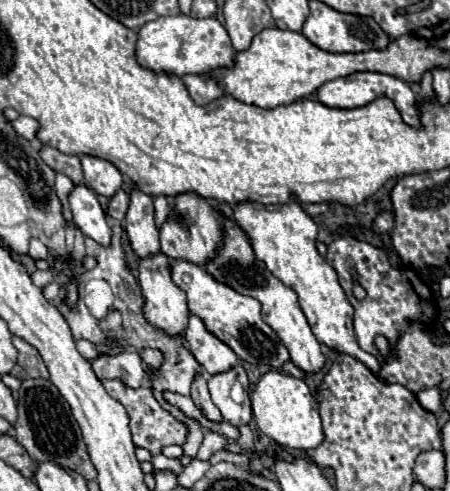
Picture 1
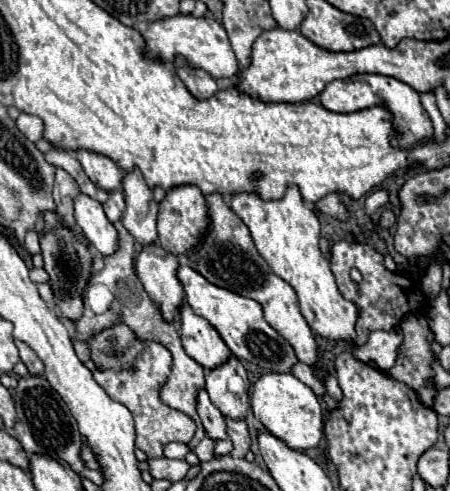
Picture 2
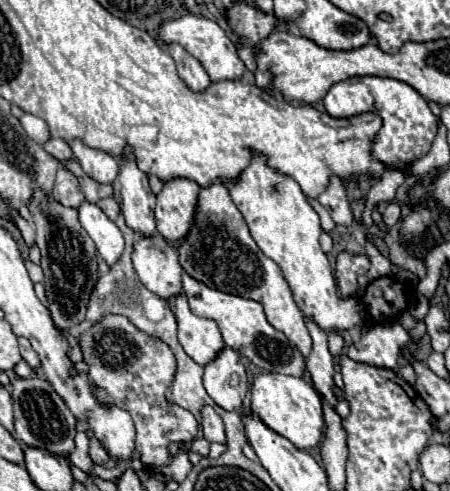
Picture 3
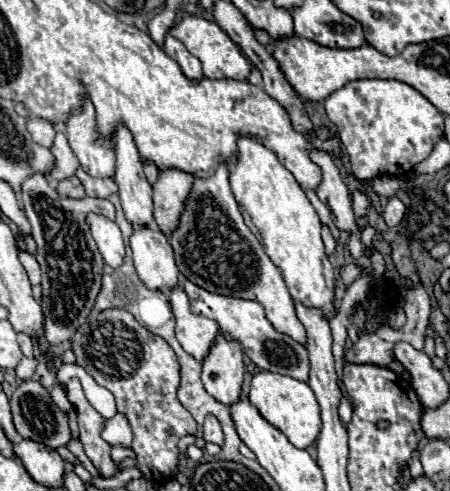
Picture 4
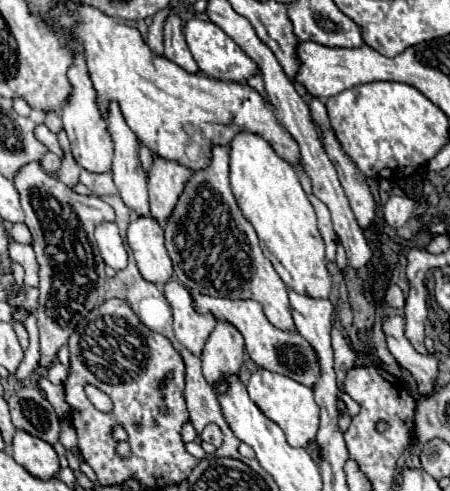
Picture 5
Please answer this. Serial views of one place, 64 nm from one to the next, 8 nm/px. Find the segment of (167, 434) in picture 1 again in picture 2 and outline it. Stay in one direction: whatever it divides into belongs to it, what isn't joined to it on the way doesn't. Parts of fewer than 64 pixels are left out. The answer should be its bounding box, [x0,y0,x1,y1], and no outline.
[86,322,196,460]

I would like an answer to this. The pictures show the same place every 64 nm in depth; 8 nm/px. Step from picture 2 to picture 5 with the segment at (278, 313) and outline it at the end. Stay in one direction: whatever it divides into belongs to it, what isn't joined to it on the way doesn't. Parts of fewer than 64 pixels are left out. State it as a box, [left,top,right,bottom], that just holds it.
[164,146,294,330]

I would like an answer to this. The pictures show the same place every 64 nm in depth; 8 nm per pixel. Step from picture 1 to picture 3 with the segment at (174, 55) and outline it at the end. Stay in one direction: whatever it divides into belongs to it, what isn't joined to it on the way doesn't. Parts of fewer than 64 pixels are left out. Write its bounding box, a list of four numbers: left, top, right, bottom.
[158,14,248,82]

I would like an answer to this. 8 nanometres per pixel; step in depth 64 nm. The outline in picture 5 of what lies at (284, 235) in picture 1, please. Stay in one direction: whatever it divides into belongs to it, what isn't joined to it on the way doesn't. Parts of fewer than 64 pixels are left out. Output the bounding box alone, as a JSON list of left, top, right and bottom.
[230,132,330,298]

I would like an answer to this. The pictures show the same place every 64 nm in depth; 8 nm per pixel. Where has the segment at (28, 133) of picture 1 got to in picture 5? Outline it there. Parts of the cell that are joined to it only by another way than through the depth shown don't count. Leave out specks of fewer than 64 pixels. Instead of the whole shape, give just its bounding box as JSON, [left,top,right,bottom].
[36,124,64,158]

